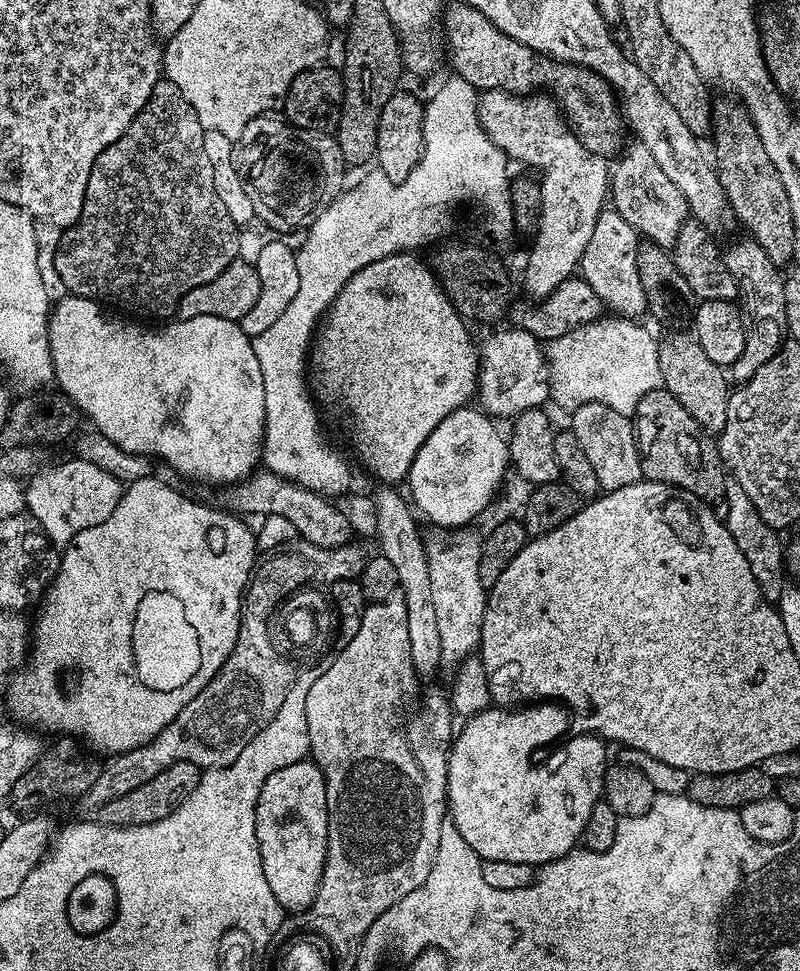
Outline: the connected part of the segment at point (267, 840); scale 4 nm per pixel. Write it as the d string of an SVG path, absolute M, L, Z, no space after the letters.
M305 758L274 770L260 788L256 803L256 836L262 870L285 913L303 913L312 904L324 873L328 845L328 807L324 775L315 760Z

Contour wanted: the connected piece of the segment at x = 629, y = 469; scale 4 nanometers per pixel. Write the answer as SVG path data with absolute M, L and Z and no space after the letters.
M583 403L574 408L570 416L573 440L582 447L603 491L620 491L622 486L636 484L643 479L640 444L625 413L614 411L602 403Z

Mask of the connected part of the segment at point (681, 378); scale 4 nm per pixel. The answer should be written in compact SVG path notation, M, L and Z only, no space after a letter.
M676 332L665 340L659 341L660 346L660 378L663 387L677 402L689 412L696 423L708 434L719 434L724 429L726 410L730 395L730 380L721 365L710 362L702 350L702 346L691 335L683 336Z

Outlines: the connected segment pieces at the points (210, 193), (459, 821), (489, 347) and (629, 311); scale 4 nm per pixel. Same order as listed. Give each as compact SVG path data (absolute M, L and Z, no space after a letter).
M161 82L157 84L156 91L146 102L144 109L132 119L128 129L109 148L102 150L102 154L98 154L88 175L80 216L70 227L63 229L63 236L56 246L54 266L57 268L57 276L62 278L62 282L65 283L71 295L95 300L97 304L107 306L109 309L110 307L117 308L120 311L117 313L120 314L137 312L140 316L152 316L155 312L162 311L163 308L171 309L179 304L183 296L190 294L190 290L194 290L194 286L202 286L202 282L210 282L210 278L218 278L218 274L222 274L222 270L226 270L226 266L230 266L232 261L237 259L236 232L238 228L233 224L226 206L222 206L214 190L212 168L208 165L208 159L204 153L204 133L204 128L198 122L186 98L182 98L178 86Z
M534 703L531 707L529 712L511 716L507 708L489 706L476 716L467 717L464 729L461 732L459 729L451 742L446 801L450 823L484 862L497 860L539 866L567 856L584 835L584 827L594 810L592 796L596 796L596 788L604 788L606 744L596 744L598 736L568 744L568 760L552 760L548 768L528 768L532 744L540 744L544 736L552 736L556 728L564 728L564 716L556 708L538 708Z
M513 326L505 332L488 336L478 348L480 371L474 391L479 407L493 418L521 416L526 410L537 407L538 402L547 401L550 384L546 379L546 352L541 341L525 328Z
M604 210L585 247L584 256L579 262L582 278L598 294L601 305L613 308L615 315L620 318L640 318L644 311L649 311L648 296L639 278L636 265L636 250L633 247L631 226L614 210Z

